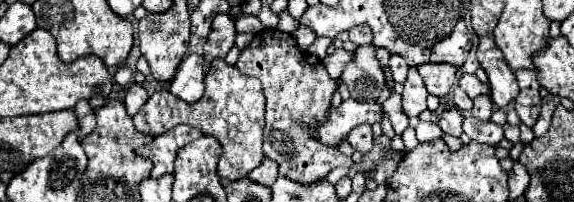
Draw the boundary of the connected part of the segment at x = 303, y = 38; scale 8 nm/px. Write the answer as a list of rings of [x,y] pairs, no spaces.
[[[299,25],[299,27],[297,27],[297,31],[293,31],[293,37],[295,37],[295,41],[297,41],[299,48],[303,51],[307,51],[309,45],[313,43],[313,39],[315,39],[315,33],[313,33],[313,31],[309,31],[309,27]]]

